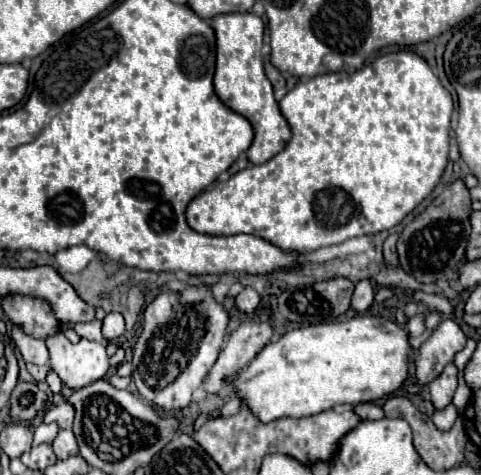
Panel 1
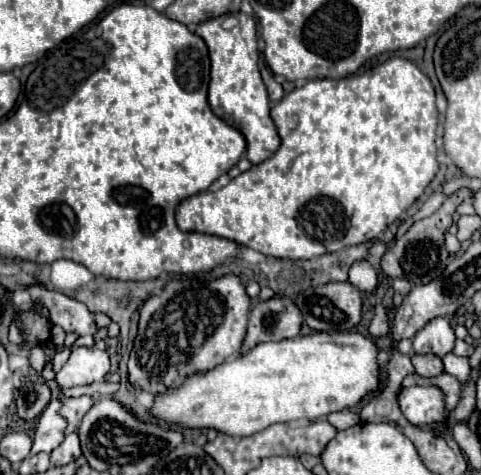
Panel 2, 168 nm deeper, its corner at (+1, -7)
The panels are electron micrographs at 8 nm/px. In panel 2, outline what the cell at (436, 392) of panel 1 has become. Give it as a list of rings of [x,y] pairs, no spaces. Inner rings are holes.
[[[413,354],[413,356],[411,356],[411,362],[413,362],[413,366],[415,366],[415,374],[417,374],[417,376],[423,376],[423,378],[439,376],[439,374],[445,372],[443,362],[441,362],[441,358],[437,358],[437,356],[419,356],[419,354]]]

